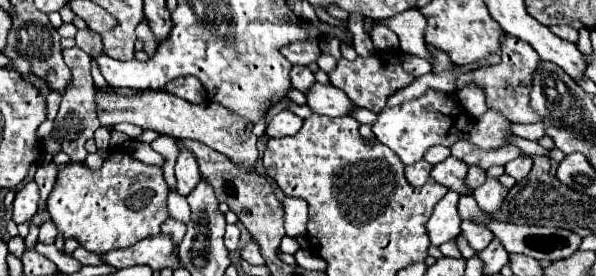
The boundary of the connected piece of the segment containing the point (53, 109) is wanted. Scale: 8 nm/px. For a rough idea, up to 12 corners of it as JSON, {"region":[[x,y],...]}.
{"region":[[50,90],[47,97],[47,120],[56,118],[61,96]]}

